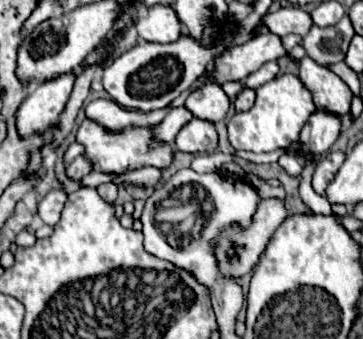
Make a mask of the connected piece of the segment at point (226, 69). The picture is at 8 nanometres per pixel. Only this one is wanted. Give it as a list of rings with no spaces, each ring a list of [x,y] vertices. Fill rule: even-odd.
[[[271,32],[265,36],[255,36],[245,44],[231,46],[219,58],[215,58],[215,64],[213,64],[213,78],[217,76],[215,84],[221,86],[229,80],[241,82],[251,72],[259,70],[265,62],[277,60],[285,54],[287,50],[283,48],[281,38]]]

